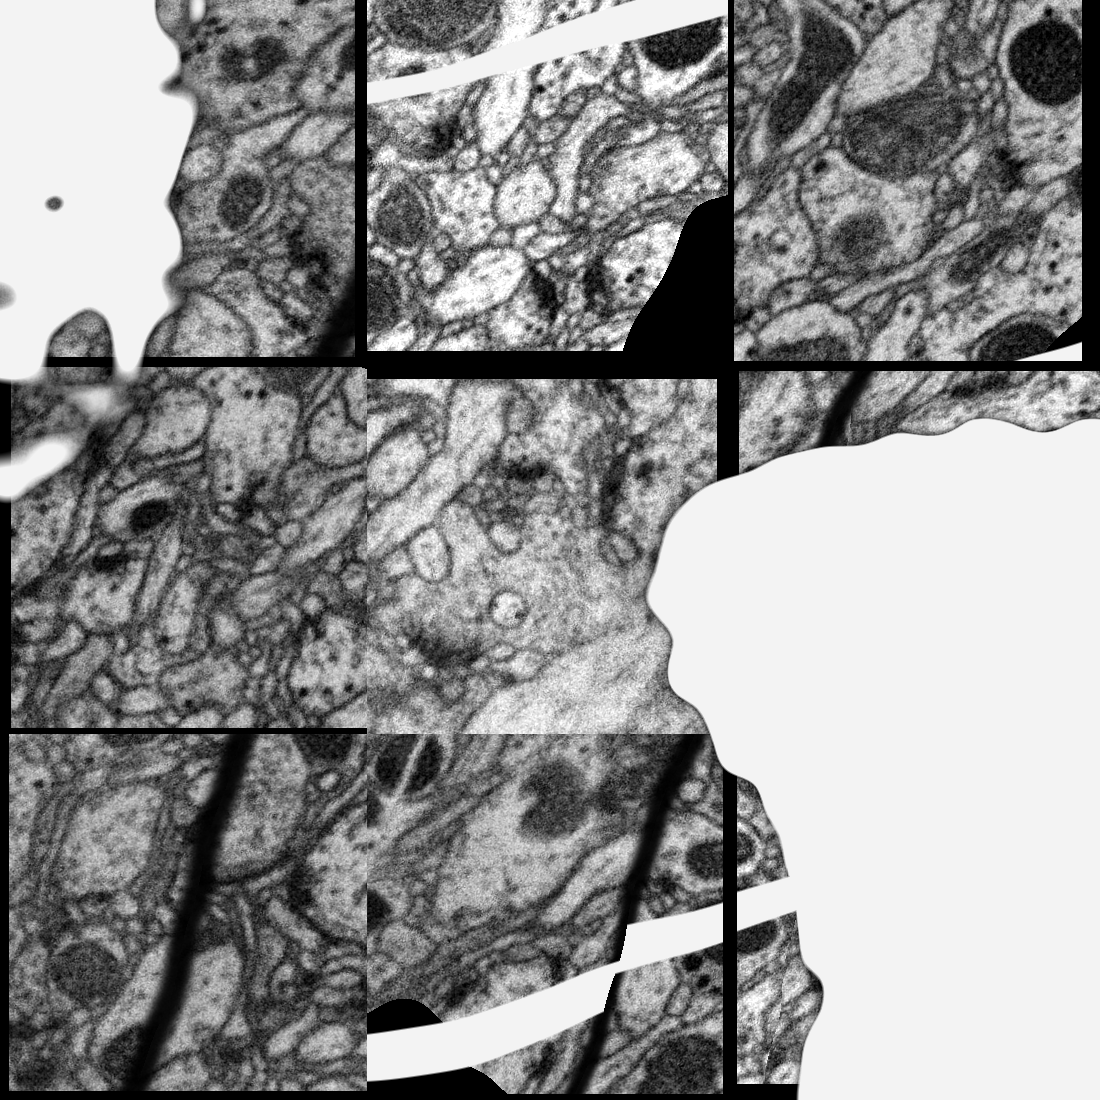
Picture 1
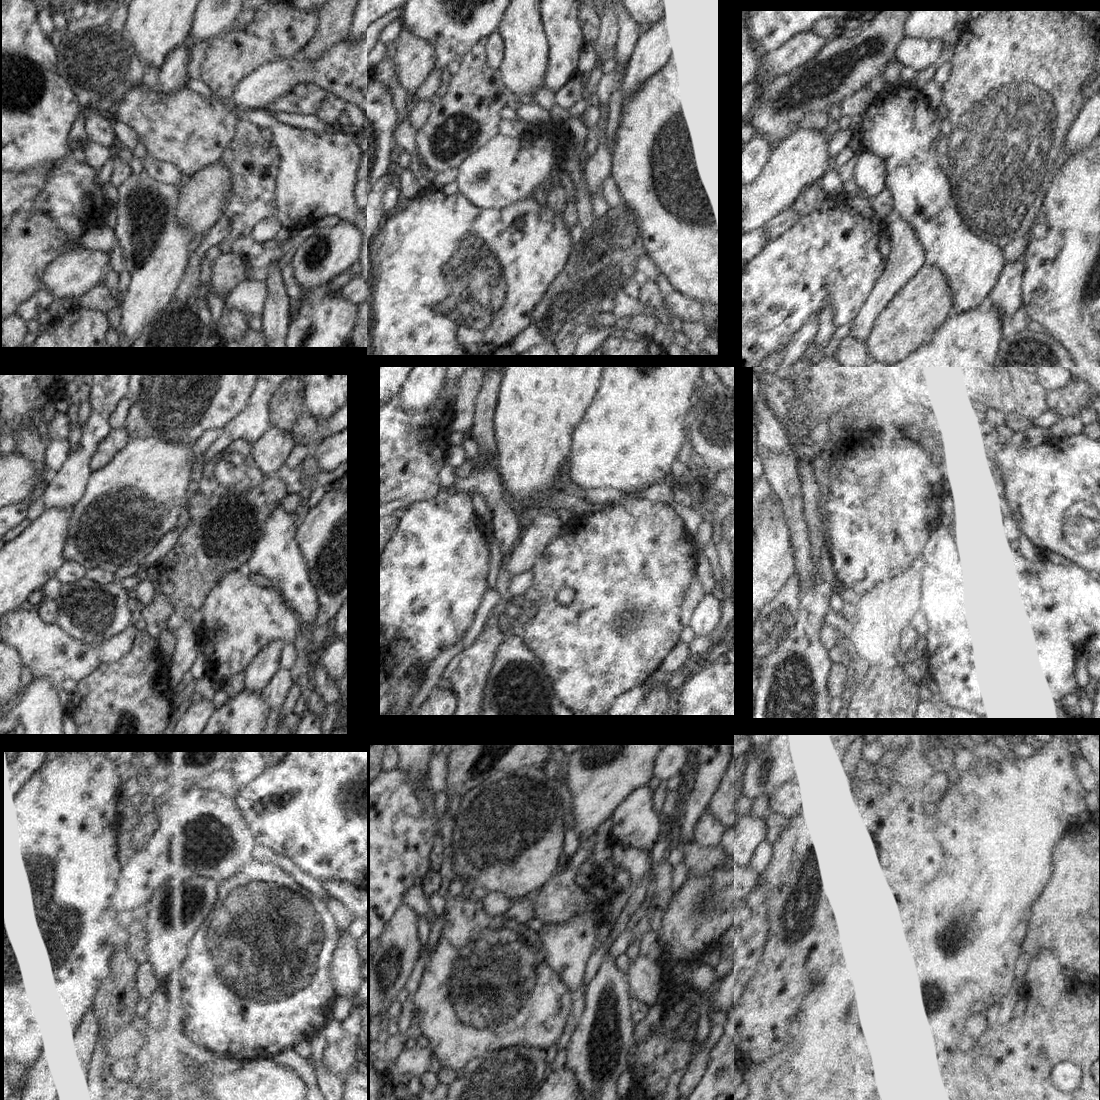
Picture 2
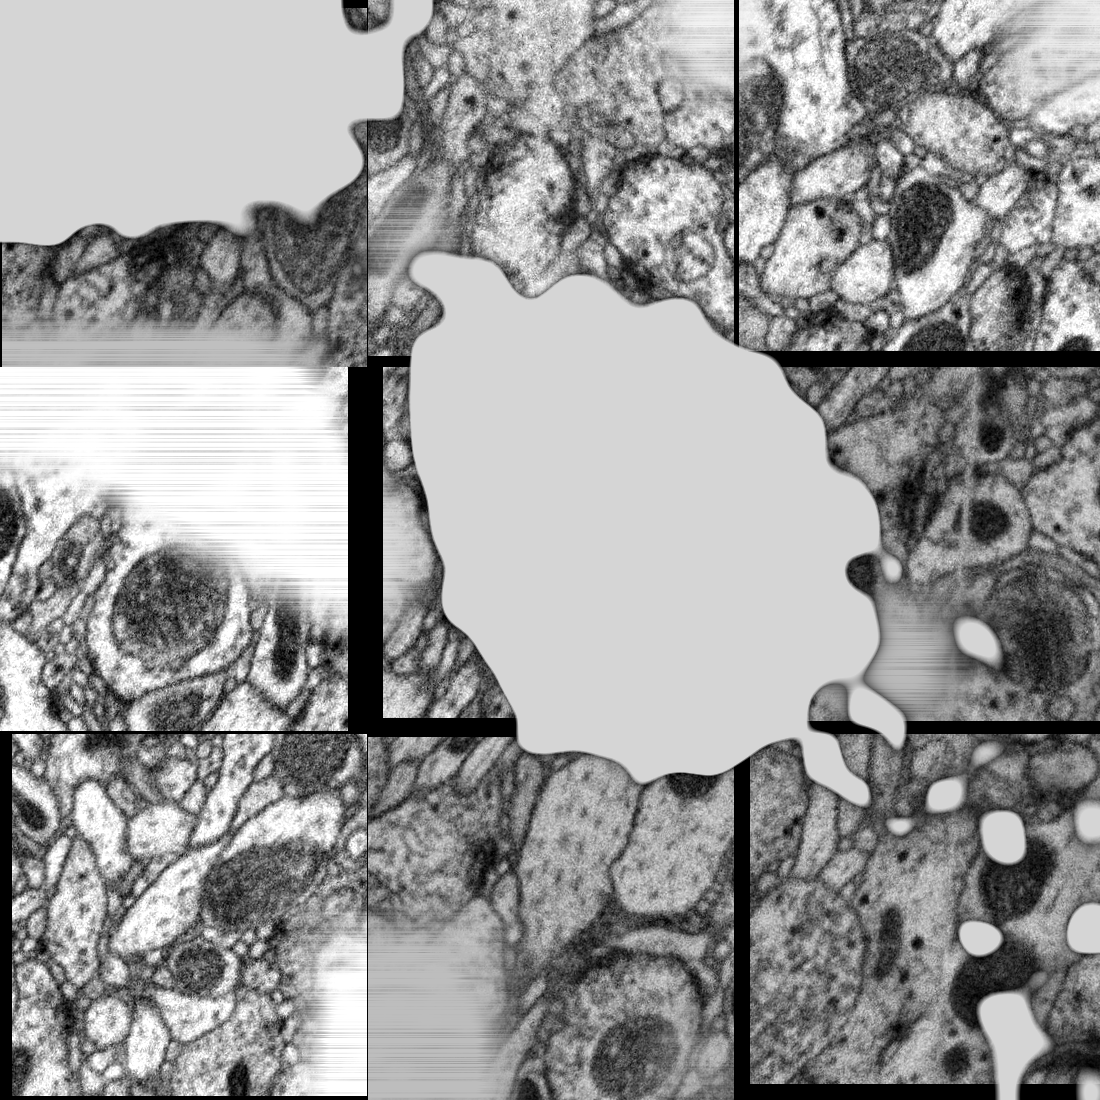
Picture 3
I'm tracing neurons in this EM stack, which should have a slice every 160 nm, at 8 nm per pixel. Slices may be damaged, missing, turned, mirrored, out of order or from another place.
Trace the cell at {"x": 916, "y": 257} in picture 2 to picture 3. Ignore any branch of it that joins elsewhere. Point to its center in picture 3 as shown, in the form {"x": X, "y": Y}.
{"x": 220, "y": 260}

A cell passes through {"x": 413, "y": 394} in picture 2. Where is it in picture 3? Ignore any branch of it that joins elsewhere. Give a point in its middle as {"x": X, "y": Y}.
{"x": 487, "y": 753}

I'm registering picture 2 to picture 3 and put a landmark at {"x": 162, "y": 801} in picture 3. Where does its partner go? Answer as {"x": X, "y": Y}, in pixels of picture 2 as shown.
{"x": 32, "y": 441}

